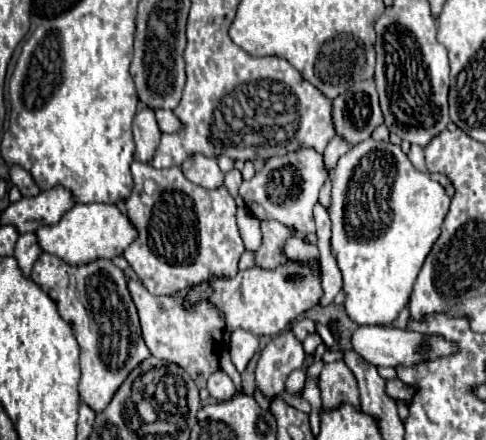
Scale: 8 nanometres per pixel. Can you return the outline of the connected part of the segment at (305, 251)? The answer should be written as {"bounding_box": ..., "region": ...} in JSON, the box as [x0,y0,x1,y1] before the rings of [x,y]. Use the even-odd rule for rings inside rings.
{"bounding_box":[285,236,319,260],"region":[[[295,236],[295,238],[289,238],[289,242],[285,244],[285,254],[289,258],[299,258],[299,260],[313,260],[319,256],[319,248],[315,242],[307,244],[303,238]]]}

